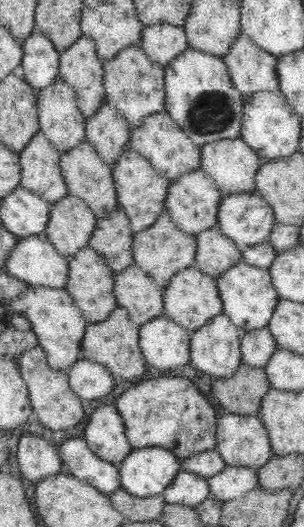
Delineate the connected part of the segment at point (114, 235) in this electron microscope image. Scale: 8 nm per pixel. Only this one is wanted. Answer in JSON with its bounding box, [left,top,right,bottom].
[88,208,134,272]

